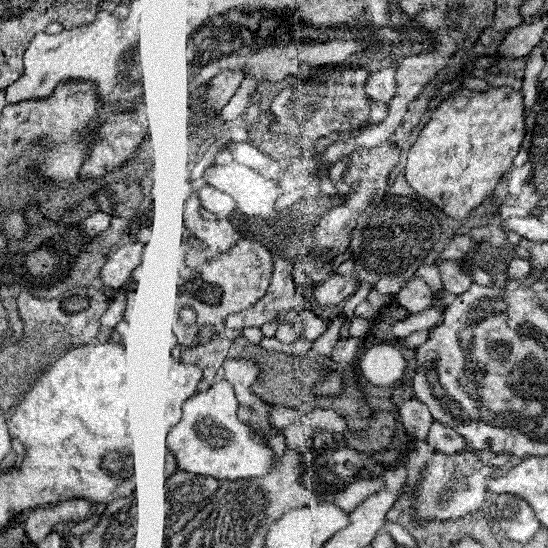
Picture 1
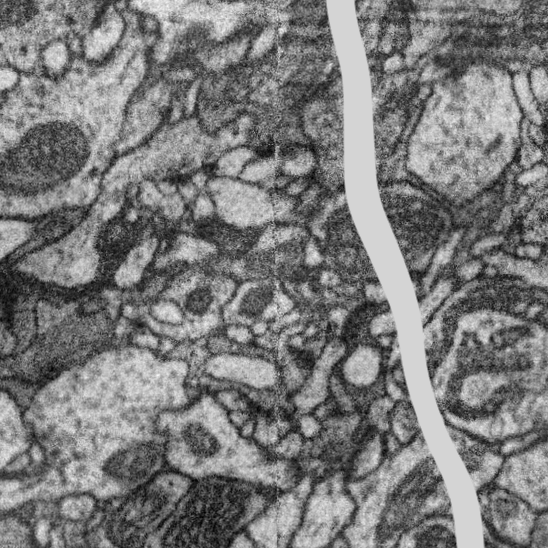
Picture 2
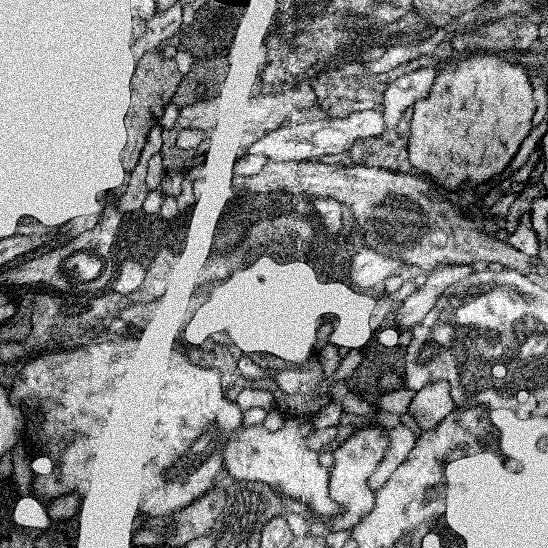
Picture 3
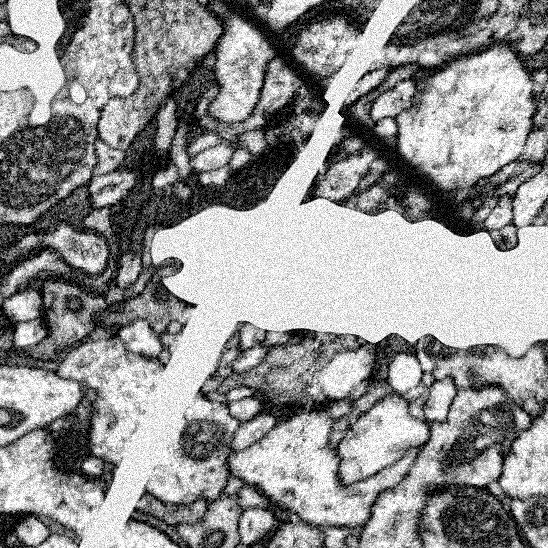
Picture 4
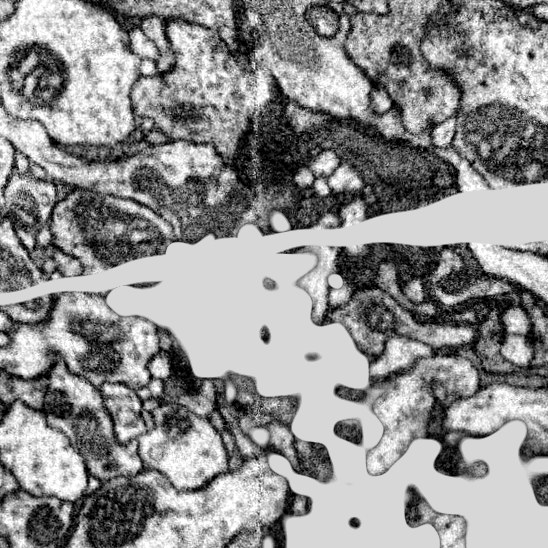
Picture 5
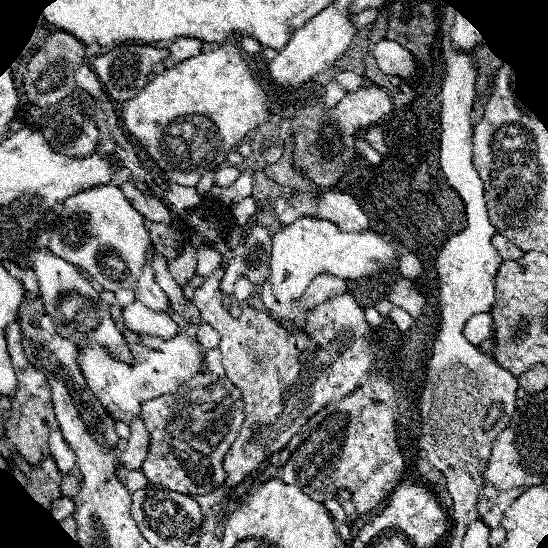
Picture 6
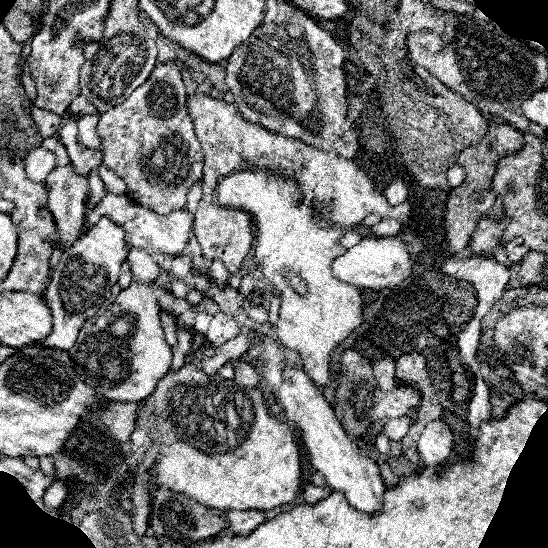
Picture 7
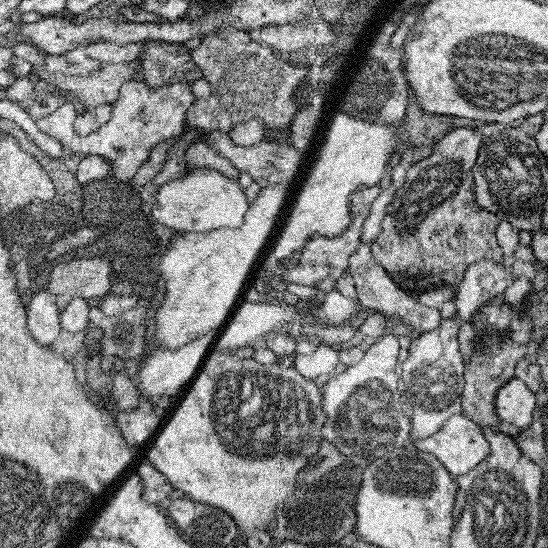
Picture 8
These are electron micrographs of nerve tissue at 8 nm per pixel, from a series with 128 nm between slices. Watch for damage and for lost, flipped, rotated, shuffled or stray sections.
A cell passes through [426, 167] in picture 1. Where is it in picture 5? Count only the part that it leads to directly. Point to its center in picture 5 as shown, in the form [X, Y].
[91, 103]

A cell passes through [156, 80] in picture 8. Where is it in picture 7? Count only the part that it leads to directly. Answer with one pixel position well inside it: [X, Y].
[465, 206]

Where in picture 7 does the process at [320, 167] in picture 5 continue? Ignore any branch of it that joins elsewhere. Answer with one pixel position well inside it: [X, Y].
[397, 193]

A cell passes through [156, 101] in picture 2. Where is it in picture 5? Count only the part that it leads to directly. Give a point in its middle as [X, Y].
[386, 47]

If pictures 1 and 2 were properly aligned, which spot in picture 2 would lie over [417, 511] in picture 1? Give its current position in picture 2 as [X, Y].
[382, 512]

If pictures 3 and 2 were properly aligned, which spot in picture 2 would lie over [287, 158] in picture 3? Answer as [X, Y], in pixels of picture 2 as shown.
[268, 173]

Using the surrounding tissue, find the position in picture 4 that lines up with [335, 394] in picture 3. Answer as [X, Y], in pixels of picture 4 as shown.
[354, 383]

